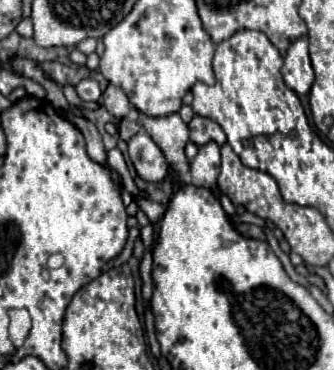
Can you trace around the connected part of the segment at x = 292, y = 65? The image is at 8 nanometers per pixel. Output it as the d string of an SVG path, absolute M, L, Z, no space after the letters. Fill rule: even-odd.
M302 37L290 45L288 55L284 59L284 67L282 67L282 77L284 77L284 83L294 93L298 93L298 95L310 93L310 87L314 83L314 71L310 65L306 37Z

